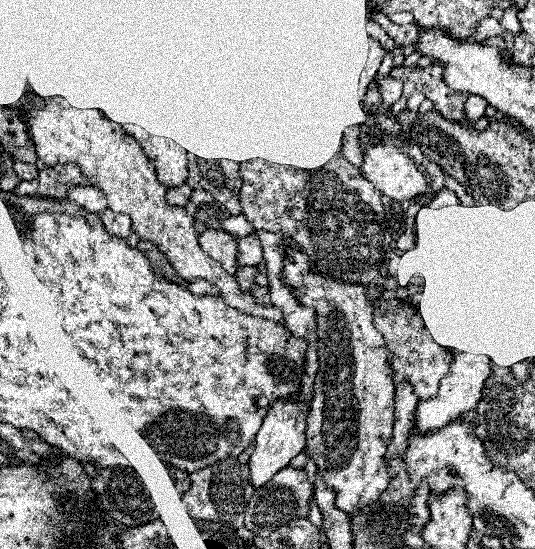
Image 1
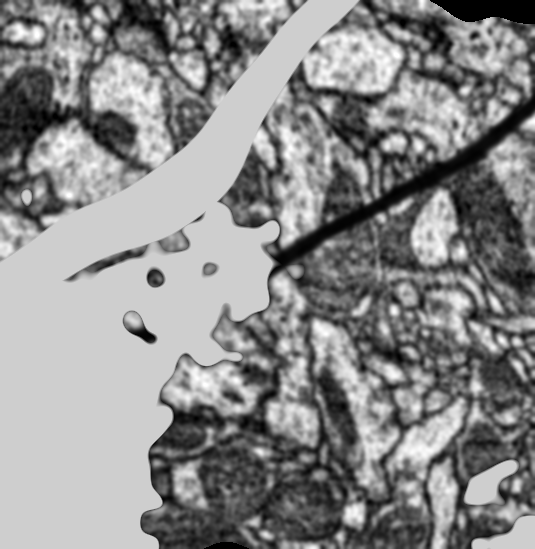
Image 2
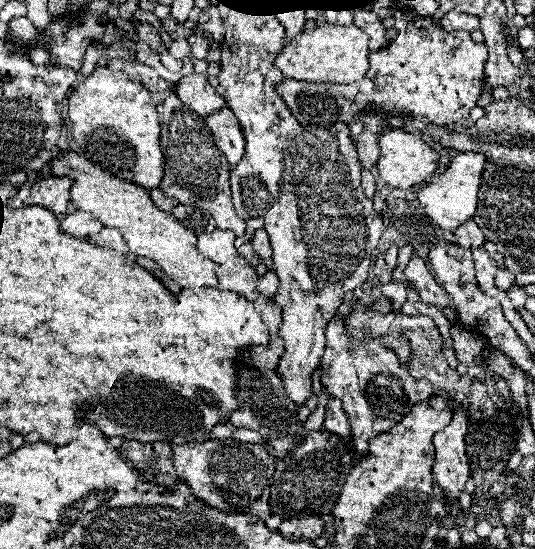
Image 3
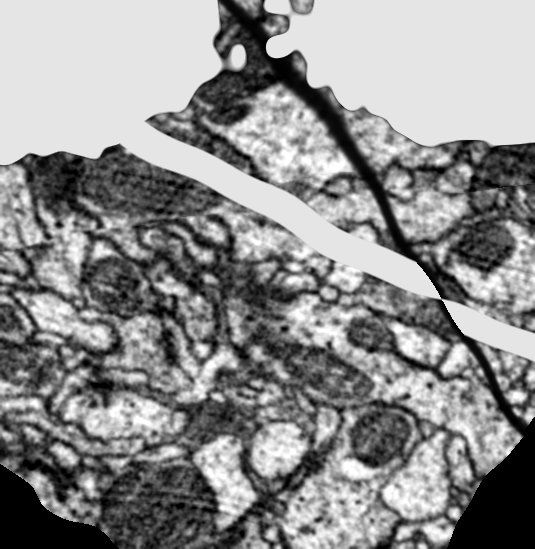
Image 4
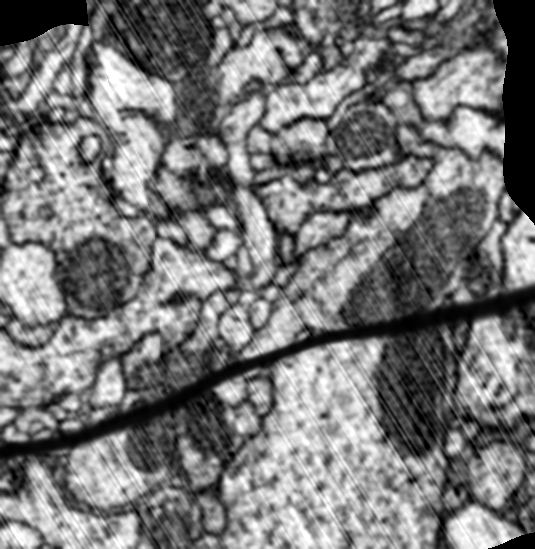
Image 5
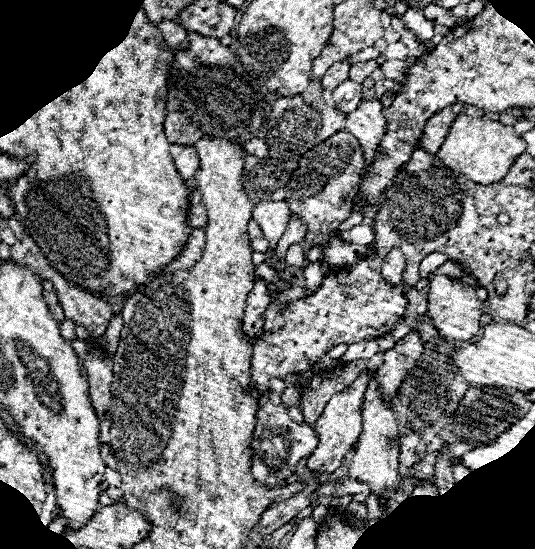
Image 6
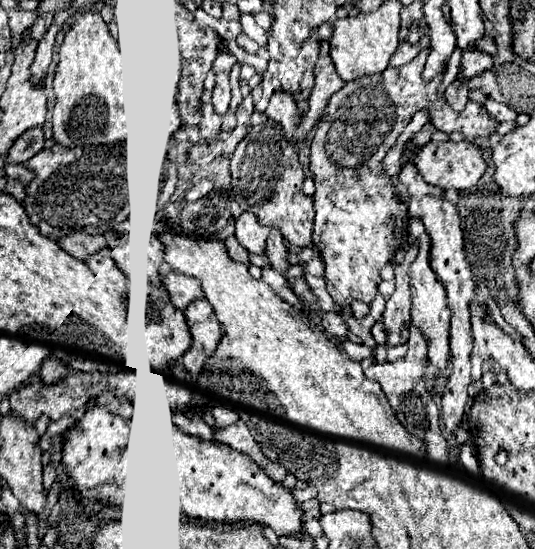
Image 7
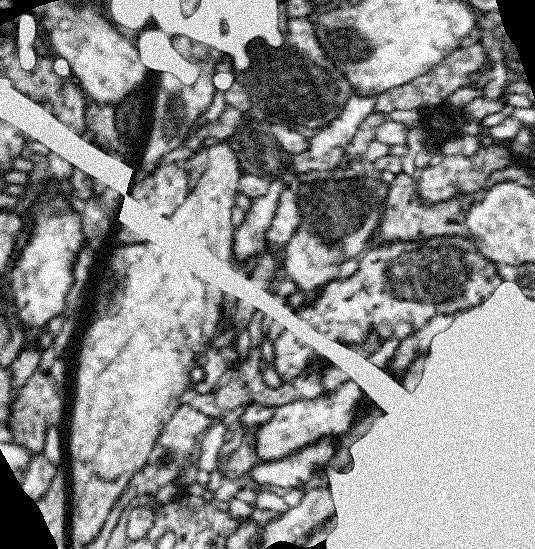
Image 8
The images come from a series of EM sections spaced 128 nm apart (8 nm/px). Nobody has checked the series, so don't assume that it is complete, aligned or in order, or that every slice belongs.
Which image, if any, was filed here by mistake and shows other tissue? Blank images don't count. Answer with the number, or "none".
none

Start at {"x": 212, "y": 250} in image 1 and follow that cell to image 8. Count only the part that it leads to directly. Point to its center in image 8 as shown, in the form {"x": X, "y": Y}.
{"x": 286, "y": 216}

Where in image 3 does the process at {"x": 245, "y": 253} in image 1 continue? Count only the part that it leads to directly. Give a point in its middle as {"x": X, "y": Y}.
{"x": 261, "y": 244}

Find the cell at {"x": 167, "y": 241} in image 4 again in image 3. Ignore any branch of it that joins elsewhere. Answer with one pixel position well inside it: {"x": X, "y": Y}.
{"x": 336, "y": 422}

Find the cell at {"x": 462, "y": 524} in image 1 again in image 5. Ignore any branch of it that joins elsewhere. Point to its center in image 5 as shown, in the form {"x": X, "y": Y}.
{"x": 320, "y": 97}

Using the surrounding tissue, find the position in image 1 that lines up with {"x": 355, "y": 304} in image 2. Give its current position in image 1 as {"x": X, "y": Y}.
{"x": 369, "y": 275}

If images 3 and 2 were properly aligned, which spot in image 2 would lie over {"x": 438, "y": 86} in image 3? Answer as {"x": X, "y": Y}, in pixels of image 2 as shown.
{"x": 461, "y": 140}

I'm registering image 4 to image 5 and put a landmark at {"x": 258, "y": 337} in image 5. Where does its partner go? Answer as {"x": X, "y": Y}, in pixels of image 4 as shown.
{"x": 354, "y": 224}

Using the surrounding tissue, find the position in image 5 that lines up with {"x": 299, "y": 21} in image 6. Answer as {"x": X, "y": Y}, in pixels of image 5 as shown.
{"x": 97, "y": 459}

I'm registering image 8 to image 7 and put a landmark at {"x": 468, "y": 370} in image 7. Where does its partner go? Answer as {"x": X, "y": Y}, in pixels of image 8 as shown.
{"x": 219, "y": 485}

